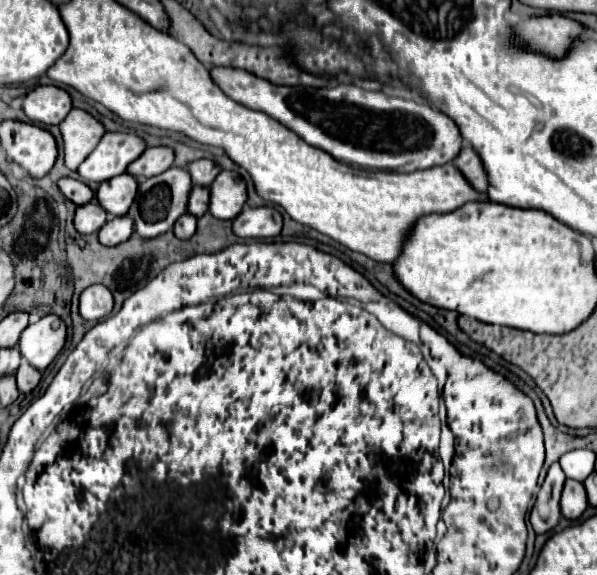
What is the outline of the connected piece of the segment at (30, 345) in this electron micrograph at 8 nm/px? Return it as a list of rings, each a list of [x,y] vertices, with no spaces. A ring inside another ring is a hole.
[[[48,314],[22,332],[18,350],[34,368],[44,370],[64,348],[66,334],[66,324],[56,314]]]

